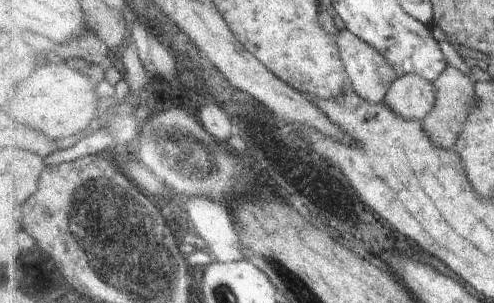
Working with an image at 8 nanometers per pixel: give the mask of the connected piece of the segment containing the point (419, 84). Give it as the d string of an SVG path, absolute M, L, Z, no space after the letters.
M404 75L392 83L385 103L402 119L422 122L434 109L436 91L420 75Z

